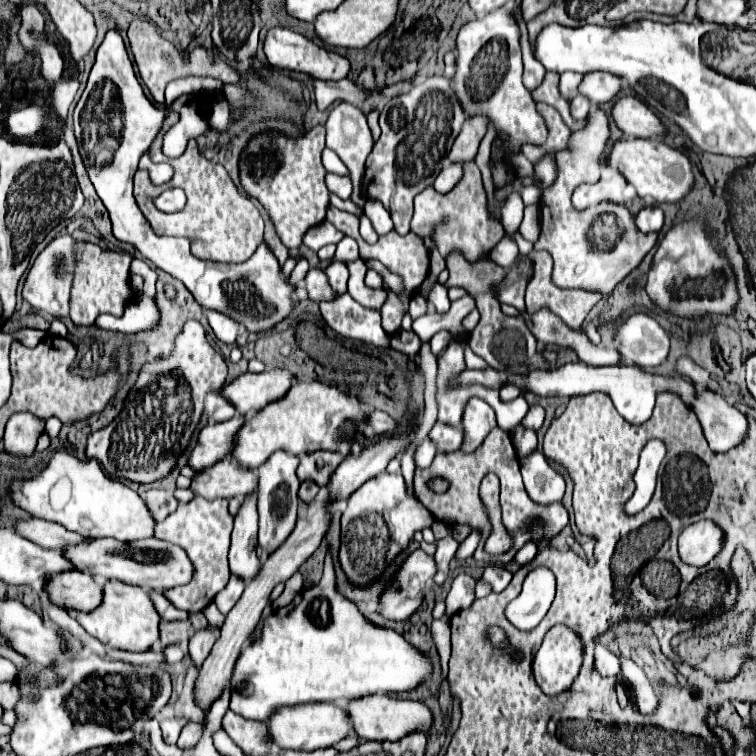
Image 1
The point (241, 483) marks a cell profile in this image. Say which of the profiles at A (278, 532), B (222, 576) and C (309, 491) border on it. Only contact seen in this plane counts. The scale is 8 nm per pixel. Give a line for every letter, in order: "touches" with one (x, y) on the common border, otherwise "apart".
A: touches (258, 480)
B: touches (212, 499)
C: apart

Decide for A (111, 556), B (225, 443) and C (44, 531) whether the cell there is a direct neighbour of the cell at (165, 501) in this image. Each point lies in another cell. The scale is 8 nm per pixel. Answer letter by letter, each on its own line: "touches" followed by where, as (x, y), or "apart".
A: apart
B: apart
C: apart

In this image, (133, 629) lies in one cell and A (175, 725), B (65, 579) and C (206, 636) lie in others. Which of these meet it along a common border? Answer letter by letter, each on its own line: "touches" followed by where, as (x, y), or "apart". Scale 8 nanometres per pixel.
A: apart
B: touches (96, 607)
C: apart

